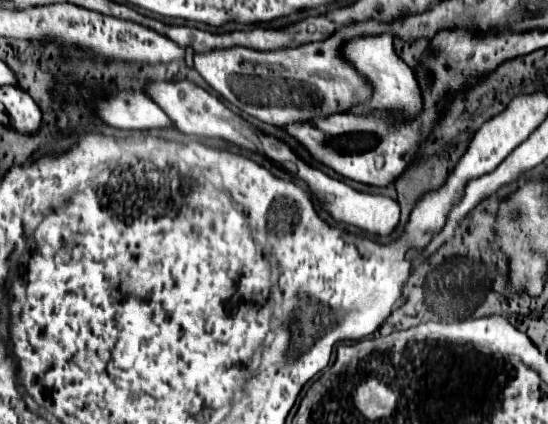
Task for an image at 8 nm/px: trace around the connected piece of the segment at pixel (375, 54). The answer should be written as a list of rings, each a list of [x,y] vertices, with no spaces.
[[[390,35],[356,39],[342,49],[342,55],[374,87],[374,97],[366,105],[350,109],[352,113],[370,113],[376,109],[394,109],[400,119],[410,119],[416,113],[420,113],[422,97],[420,97],[420,89],[418,89],[416,79],[414,79],[414,71],[396,55]]]

